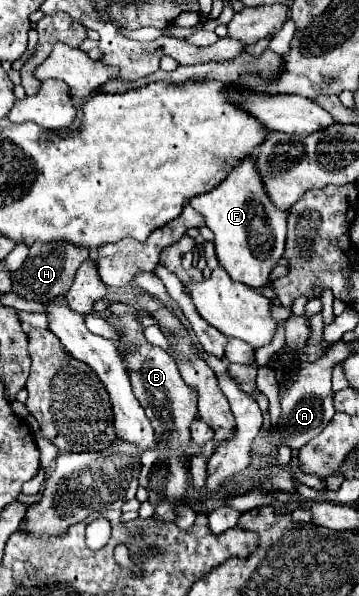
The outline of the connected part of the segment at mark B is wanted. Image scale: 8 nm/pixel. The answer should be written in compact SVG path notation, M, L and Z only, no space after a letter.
M112 303L108 305L108 309L112 311L112 317L108 319L110 325L118 327L124 335L120 339L120 343L124 345L134 345L132 351L124 353L124 361L126 367L130 369L130 381L132 381L132 389L136 399L140 401L140 405L146 409L146 415L158 435L158 447L144 451L140 457L140 485L144 489L148 489L150 501L156 507L156 523L172 523L176 521L174 509L178 505L182 505L182 501L178 497L184 497L186 489L188 489L188 463L182 461L184 455L180 453L180 449L184 449L190 441L190 423L196 419L196 403L198 403L198 393L194 393L194 389L190 389L184 381L182 375L178 373L178 367L174 363L174 359L162 351L156 345L150 345L146 341L146 337L142 335L142 325L136 323L134 319L134 307L124 305L124 303Z

